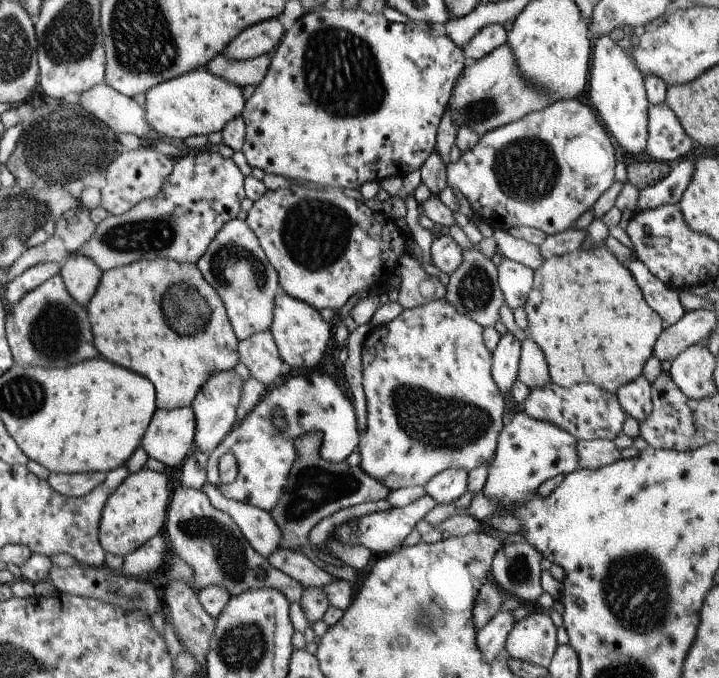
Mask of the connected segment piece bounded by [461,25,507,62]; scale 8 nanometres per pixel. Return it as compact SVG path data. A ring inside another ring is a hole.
M489 25L479 29L476 35L473 35L465 46L461 47L466 61L477 61L499 45L506 42L507 29L501 25Z

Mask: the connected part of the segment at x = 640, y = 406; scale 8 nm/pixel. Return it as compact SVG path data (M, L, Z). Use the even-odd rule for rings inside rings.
M641 374L616 389L616 397L621 408L627 415L631 415L638 424L652 409L650 384Z

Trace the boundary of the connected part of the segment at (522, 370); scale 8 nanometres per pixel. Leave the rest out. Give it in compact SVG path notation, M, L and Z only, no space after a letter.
M525 334L525 336L520 342L516 379L531 390L532 388L542 387L550 378L541 349L528 334Z

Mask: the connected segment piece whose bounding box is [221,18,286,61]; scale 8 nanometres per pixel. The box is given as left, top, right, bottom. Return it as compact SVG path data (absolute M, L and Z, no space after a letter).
M282 18L269 19L244 28L221 55L238 61L269 55L286 31L286 25L281 24L281 21Z

